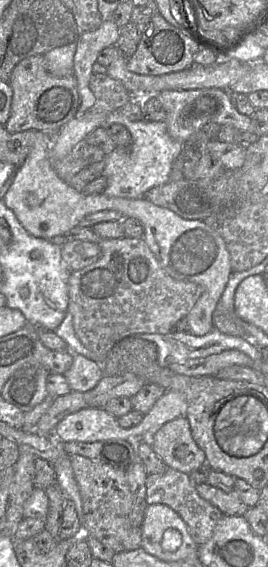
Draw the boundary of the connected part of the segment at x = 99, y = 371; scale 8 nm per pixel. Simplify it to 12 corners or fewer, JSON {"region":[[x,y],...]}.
{"region":[[73,355],[63,374],[72,391],[87,392],[104,376],[102,365]]}

